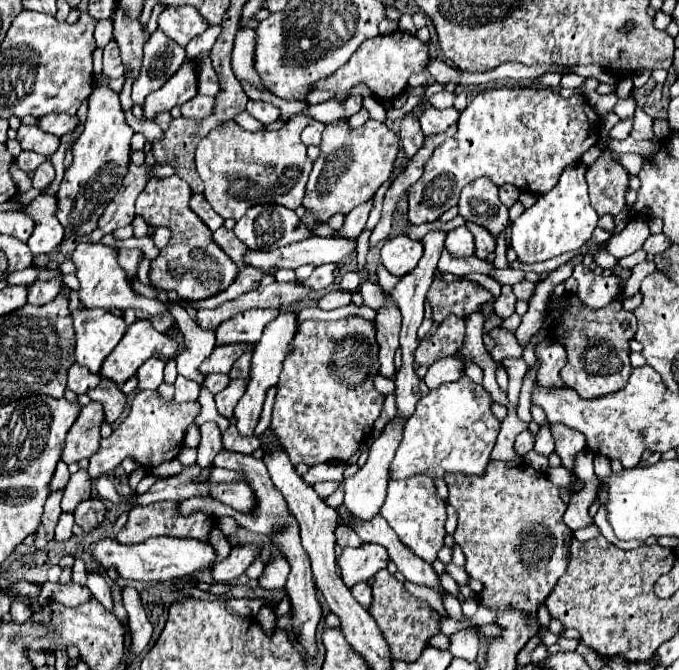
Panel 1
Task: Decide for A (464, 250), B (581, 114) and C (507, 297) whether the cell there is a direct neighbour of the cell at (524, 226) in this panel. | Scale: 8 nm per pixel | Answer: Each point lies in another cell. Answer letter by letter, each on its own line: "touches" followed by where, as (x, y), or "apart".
A: apart
B: touches (559, 177)
C: apart

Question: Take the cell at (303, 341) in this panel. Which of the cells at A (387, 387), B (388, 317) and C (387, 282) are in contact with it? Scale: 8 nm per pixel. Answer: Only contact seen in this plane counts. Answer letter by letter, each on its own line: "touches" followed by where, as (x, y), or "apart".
A: touches (375, 387)
B: touches (378, 346)
C: apart

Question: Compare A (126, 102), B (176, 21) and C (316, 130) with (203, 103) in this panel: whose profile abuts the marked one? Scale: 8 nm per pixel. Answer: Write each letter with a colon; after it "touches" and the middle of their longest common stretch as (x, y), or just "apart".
A: apart
B: apart
C: apart

